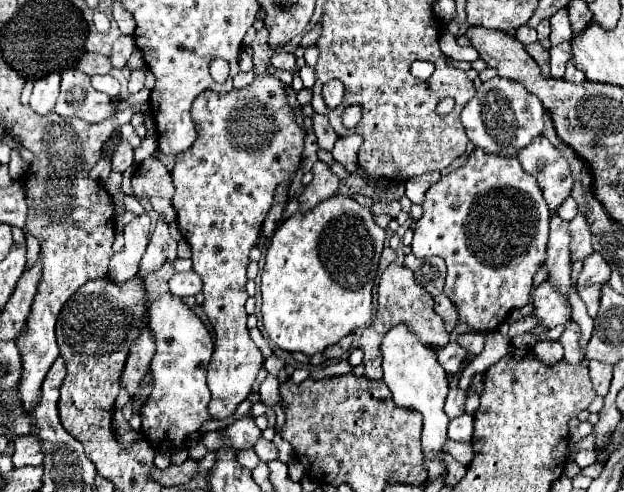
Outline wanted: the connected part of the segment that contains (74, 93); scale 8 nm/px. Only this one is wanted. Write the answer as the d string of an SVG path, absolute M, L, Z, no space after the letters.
M66 69L62 73L56 113L62 117L80 117L86 123L100 123L129 106L148 105L149 97L150 91L143 88L125 101L110 101L110 97L90 85L88 75L78 69Z

